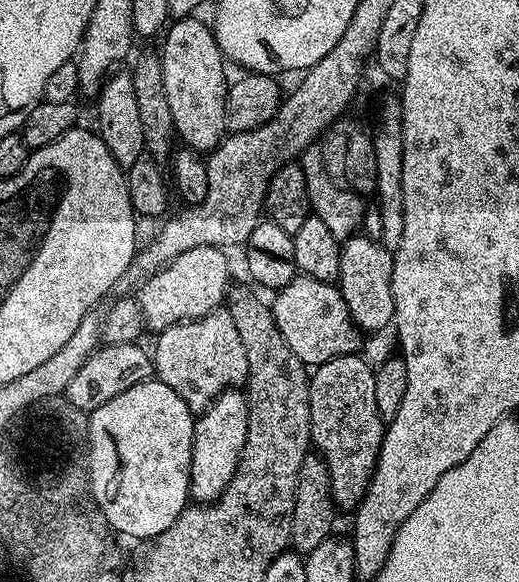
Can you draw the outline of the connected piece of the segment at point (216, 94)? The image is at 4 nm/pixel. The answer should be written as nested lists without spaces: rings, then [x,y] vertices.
[[[199,16],[181,17],[173,20],[163,34],[164,53],[160,57],[162,63],[162,79],[166,87],[166,100],[170,103],[170,115],[174,115],[175,136],[180,137],[185,146],[201,155],[216,148],[226,136],[224,120],[226,119],[226,95],[230,77],[224,74],[226,58],[216,45],[216,35],[207,24],[199,21]]]

